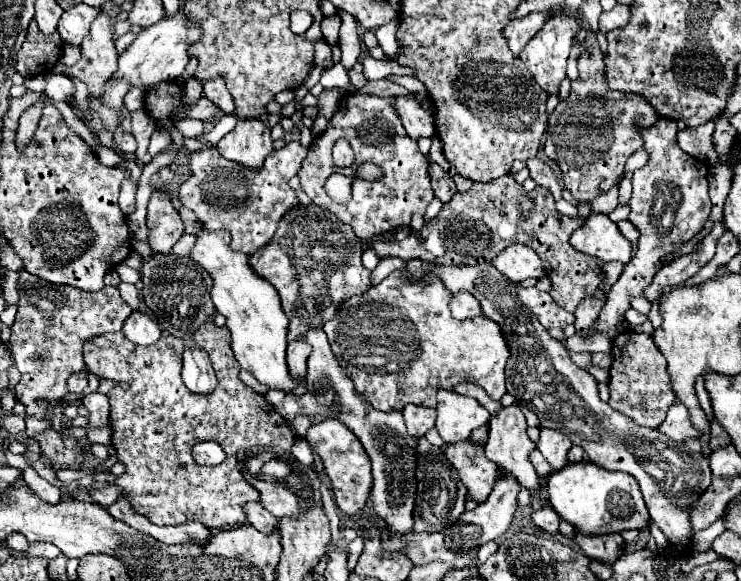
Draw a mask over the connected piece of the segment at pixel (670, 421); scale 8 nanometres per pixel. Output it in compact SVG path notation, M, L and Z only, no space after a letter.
M675 402L675 404L669 408L665 422L659 426L659 432L663 432L669 440L675 440L677 444L681 444L681 442L683 442L685 438L689 438L689 436L695 436L695 438L701 436L701 434L693 428L693 424L691 424L691 420L689 420L687 408L685 408L683 404L679 404L679 402Z

